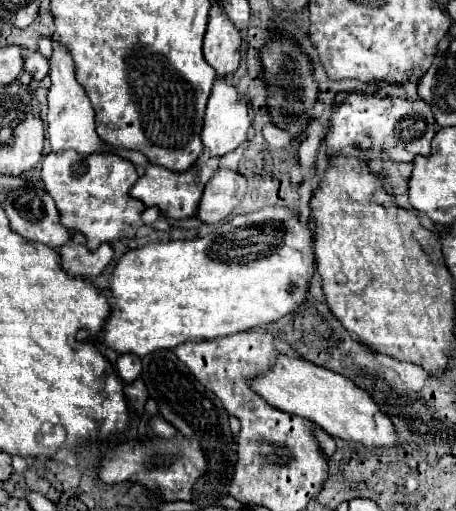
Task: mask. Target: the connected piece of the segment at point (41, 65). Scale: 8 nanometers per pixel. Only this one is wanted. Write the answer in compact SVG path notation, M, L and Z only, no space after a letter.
M28 52L24 54L24 72L28 72L34 80L42 80L48 74L48 62L40 52Z

